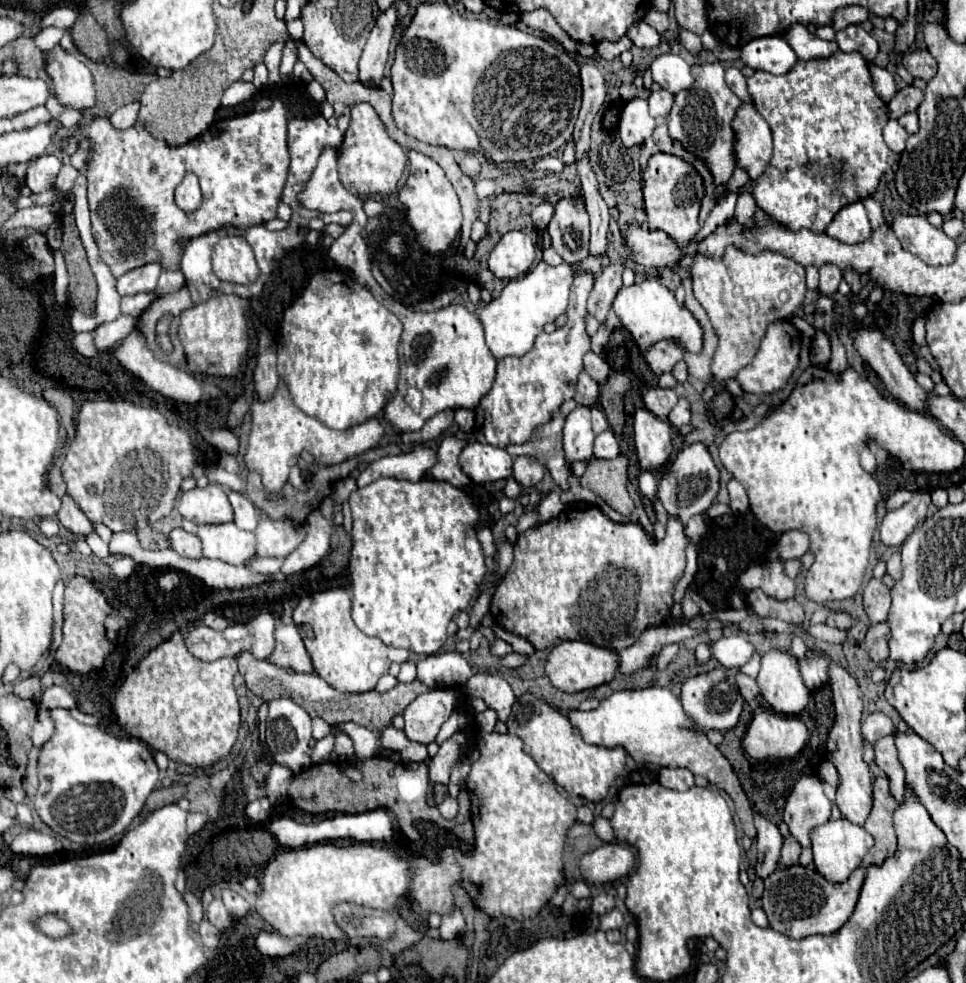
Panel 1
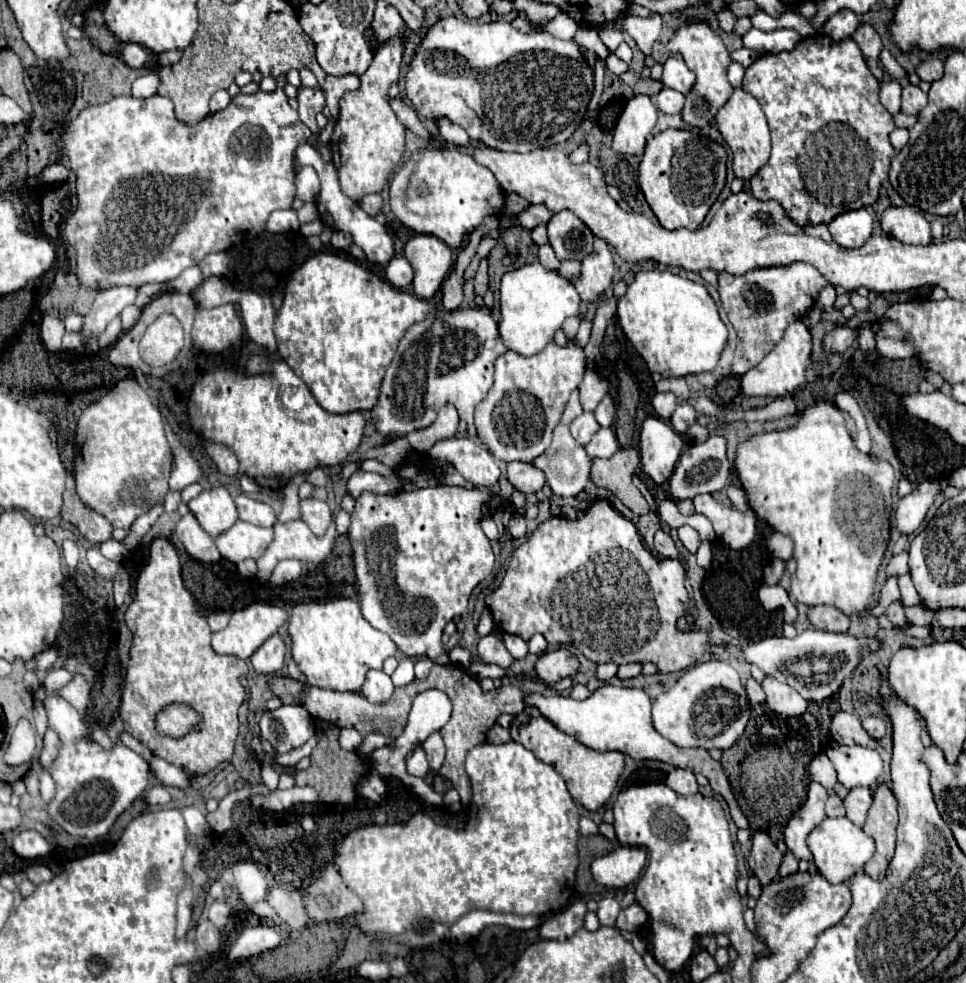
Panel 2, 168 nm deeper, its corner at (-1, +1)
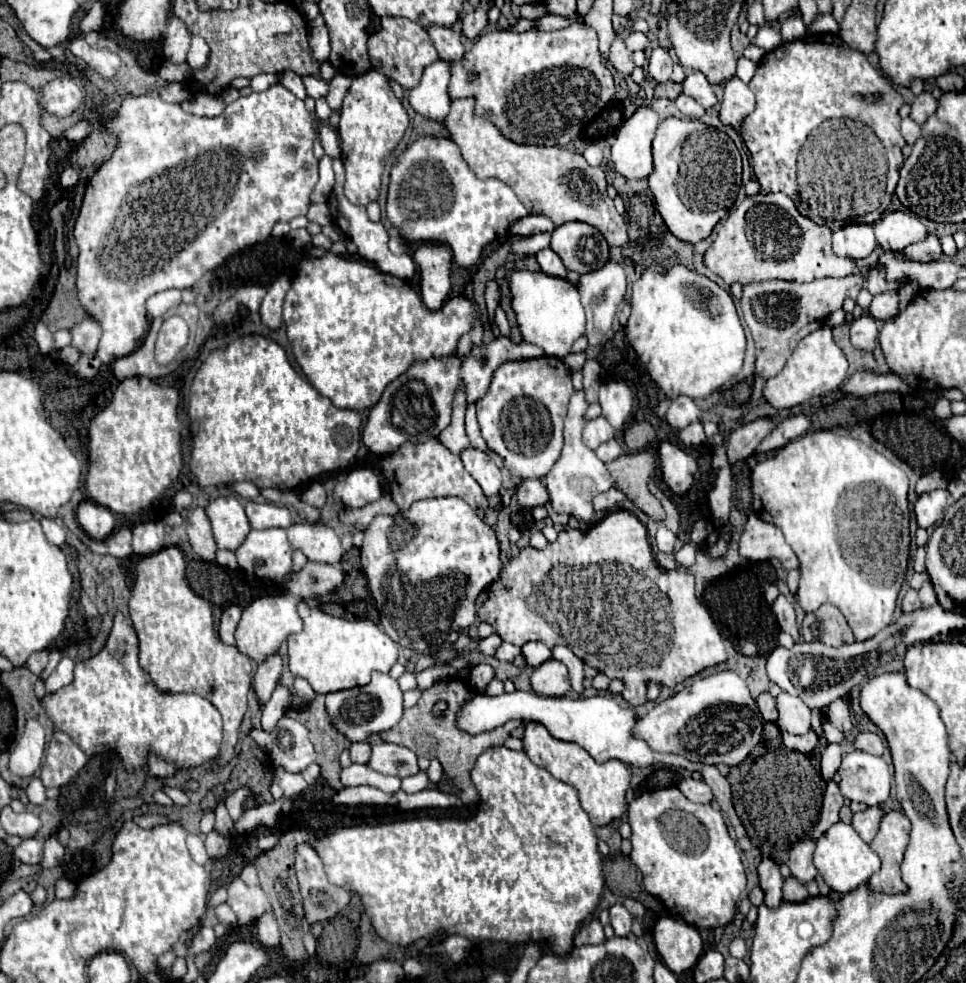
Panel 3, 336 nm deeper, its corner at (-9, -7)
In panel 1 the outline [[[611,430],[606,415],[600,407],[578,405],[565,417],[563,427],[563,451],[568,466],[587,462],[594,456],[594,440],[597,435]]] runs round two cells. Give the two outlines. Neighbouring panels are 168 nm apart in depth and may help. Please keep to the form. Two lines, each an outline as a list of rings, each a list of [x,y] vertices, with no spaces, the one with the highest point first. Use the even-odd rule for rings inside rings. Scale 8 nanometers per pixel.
[[[578,405],[565,417],[563,427],[563,451],[568,466],[587,462],[594,456],[594,440],[597,435],[591,426],[591,408]]]
[[[598,406],[591,408],[591,426],[596,435],[601,435],[604,431],[611,430],[606,415]]]

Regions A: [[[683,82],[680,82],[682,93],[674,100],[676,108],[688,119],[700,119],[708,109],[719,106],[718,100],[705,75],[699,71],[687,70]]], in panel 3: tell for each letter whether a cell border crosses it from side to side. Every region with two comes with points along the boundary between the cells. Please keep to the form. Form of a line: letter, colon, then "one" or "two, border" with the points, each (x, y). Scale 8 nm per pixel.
A: two, border (681, 93), (690, 95), (707, 109)

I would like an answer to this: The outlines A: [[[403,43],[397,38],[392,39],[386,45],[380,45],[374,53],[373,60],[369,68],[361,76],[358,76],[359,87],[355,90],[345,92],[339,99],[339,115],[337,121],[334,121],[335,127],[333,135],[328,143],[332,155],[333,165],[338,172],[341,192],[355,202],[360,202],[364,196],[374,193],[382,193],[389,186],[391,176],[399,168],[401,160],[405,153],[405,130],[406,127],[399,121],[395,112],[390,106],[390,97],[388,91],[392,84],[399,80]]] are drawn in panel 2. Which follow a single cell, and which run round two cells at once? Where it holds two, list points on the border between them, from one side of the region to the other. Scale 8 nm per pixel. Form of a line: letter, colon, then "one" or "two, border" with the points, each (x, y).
A: one

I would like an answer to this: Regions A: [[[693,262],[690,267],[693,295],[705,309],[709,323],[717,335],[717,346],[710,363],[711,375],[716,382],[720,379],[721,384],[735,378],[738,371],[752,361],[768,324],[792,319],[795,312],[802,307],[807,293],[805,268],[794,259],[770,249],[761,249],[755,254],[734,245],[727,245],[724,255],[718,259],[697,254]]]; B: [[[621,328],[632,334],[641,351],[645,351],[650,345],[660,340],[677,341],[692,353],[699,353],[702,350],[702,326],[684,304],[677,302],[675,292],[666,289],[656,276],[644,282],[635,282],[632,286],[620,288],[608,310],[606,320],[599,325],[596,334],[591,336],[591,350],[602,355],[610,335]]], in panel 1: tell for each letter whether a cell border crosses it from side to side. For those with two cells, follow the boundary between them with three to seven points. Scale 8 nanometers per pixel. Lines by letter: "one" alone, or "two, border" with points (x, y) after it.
A: one
B: one

